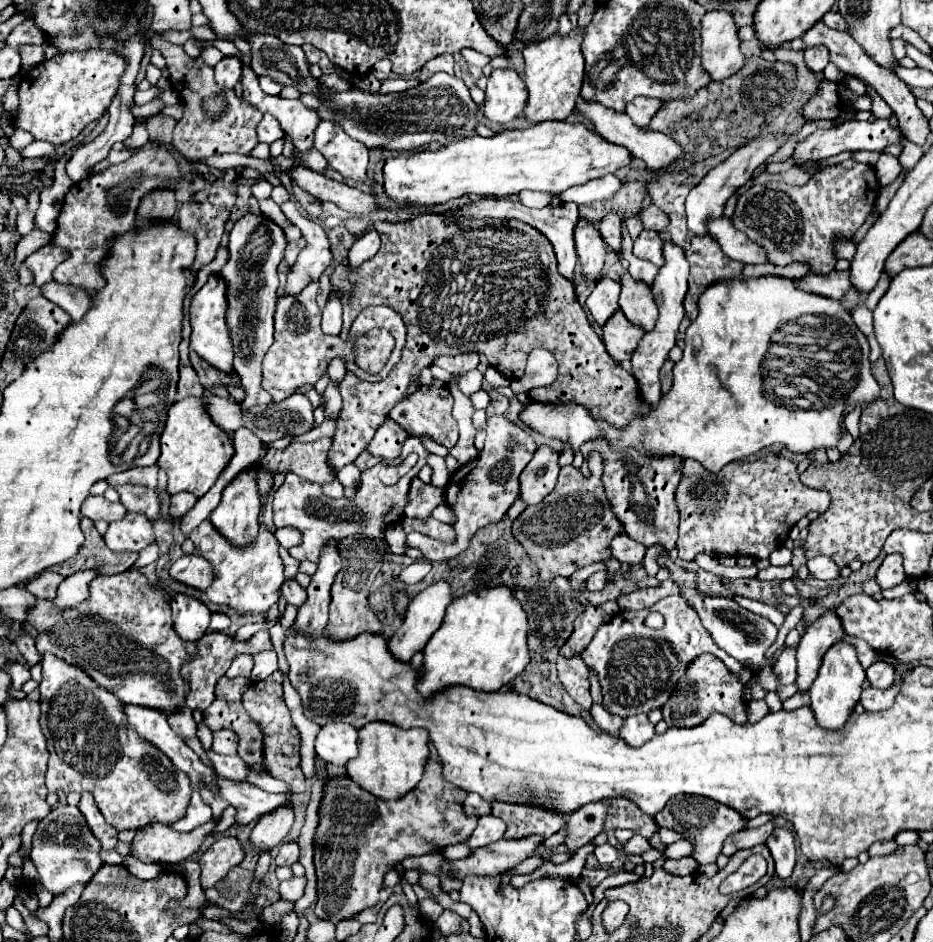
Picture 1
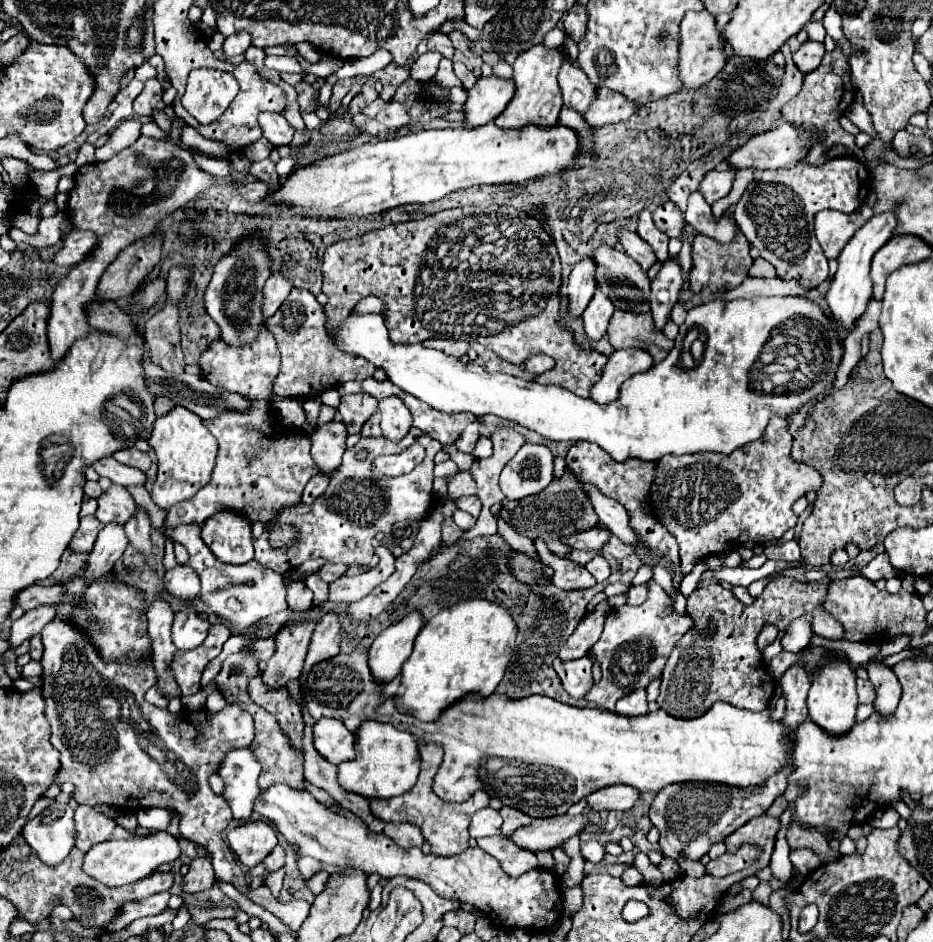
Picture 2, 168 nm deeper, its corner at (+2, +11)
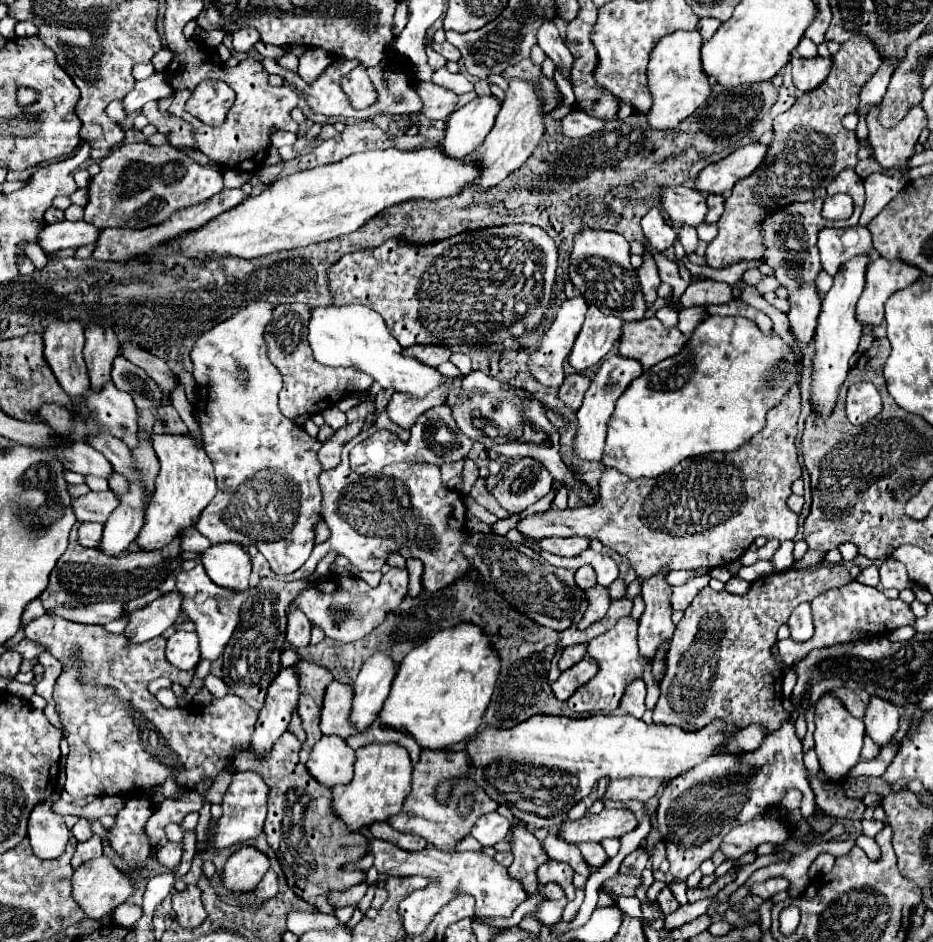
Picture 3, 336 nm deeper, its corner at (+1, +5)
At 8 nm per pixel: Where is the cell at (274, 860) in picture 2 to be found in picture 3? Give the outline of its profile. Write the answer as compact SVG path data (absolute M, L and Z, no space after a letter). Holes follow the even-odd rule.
M269 869L265 873L265 877L261 879L261 883L257 885L255 897L257 897L257 901L267 901L267 899L273 899L275 895L277 895L277 875L273 869Z

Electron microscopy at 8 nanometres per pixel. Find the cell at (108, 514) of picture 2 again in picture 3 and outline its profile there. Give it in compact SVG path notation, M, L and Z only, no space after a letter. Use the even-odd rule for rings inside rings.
M89 491L87 495L71 499L71 507L77 521L81 523L87 523L87 521L105 523L111 511L117 507L117 497L113 491L101 491L101 493Z

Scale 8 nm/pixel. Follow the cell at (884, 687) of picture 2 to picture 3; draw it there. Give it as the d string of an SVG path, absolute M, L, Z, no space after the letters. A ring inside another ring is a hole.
M871 699L863 721L865 735L871 737L879 747L883 747L891 741L891 737L897 731L899 709L891 707L891 703L883 703L883 699Z

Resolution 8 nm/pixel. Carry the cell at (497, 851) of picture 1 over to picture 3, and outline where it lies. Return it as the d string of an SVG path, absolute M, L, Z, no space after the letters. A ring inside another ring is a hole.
M603 809L599 815L585 815L579 821L567 821L563 823L561 837L567 843L585 843L595 841L599 843L605 837L623 837L625 833L633 831L637 827L635 813L629 809Z

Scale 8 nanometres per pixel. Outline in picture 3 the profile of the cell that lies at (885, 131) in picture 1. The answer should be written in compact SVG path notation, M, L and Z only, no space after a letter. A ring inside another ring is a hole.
M749 143L737 151L733 151L729 157L707 165L699 177L693 181L693 189L697 189L699 193L709 193L709 195L721 195L725 197L733 185L751 175L751 171L755 171L755 167L759 167L759 163L763 163L763 155L765 155L767 147L761 143Z

